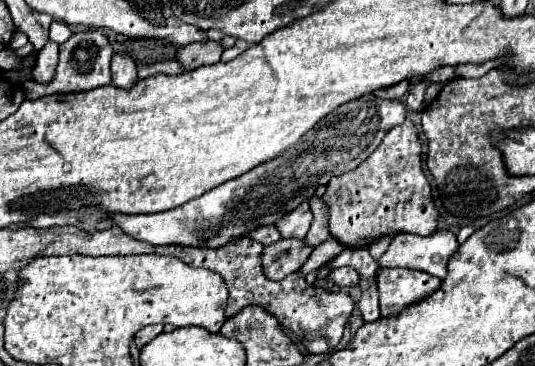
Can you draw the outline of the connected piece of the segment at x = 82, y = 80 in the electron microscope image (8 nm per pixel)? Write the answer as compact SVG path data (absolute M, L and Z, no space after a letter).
M85 30L75 32L67 42L59 46L59 64L55 68L55 76L47 84L37 84L35 80L27 80L23 84L23 92L27 94L27 100L37 100L47 94L67 94L67 92L87 92L105 84L111 84L109 64L113 58L113 50L107 42L107 38L99 30Z

